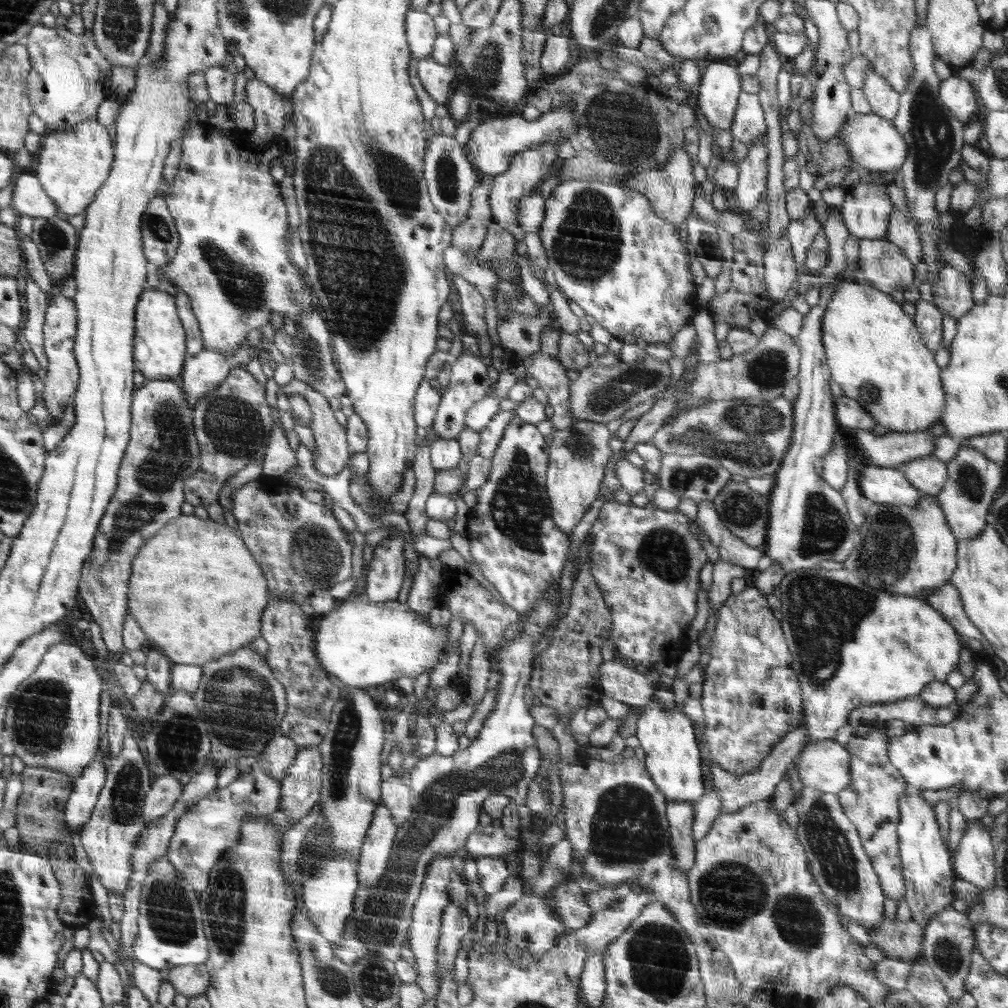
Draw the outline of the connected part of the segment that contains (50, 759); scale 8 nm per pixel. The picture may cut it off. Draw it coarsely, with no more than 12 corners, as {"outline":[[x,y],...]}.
{"outline":[[78,645],[45,652],[3,728],[26,767],[72,782],[97,756],[102,679]]}

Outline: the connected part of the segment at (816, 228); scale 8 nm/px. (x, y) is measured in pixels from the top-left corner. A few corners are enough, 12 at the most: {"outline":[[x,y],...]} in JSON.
{"outline":[[813,203],[802,218],[791,220],[788,237],[799,274],[805,274],[806,251],[823,230]]}

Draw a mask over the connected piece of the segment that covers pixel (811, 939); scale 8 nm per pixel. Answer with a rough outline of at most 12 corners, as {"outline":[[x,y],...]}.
{"outline":[[771,798],[696,841],[693,905],[744,994],[891,992]]}

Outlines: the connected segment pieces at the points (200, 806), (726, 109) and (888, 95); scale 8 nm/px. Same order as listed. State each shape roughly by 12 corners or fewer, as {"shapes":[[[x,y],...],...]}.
{"shapes":[[[260,764],[178,821],[165,857],[201,893],[244,819],[278,811]],[[726,60],[704,70],[696,101],[708,124],[732,128],[737,70]],[[872,65],[861,89],[870,112],[892,121],[900,94]]]}

